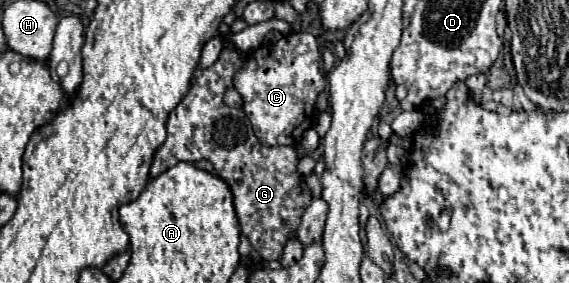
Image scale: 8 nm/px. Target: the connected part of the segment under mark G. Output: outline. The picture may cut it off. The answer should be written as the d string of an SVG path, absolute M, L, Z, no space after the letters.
M224 48L220 52L220 58L210 68L206 68L200 78L194 80L186 98L168 116L168 124L166 124L168 136L166 136L166 142L160 146L160 150L154 156L154 164L150 168L150 178L156 178L158 174L162 174L164 170L172 168L174 164L178 164L182 160L184 162L196 162L200 158L210 160L214 164L216 172L230 184L230 188L234 192L234 206L236 206L242 234L250 240L250 244L258 252L258 256L262 256L262 260L270 262L270 260L280 260L286 242L290 238L296 238L296 228L300 224L304 210L312 202L312 196L310 196L310 188L304 182L304 176L296 170L296 166L298 166L296 148L294 146L262 146L258 142L258 138L254 136L248 116L242 110L230 108L224 104L224 94L228 88L234 86L232 78L242 66L244 66L244 60L242 60L240 52L234 48Z

